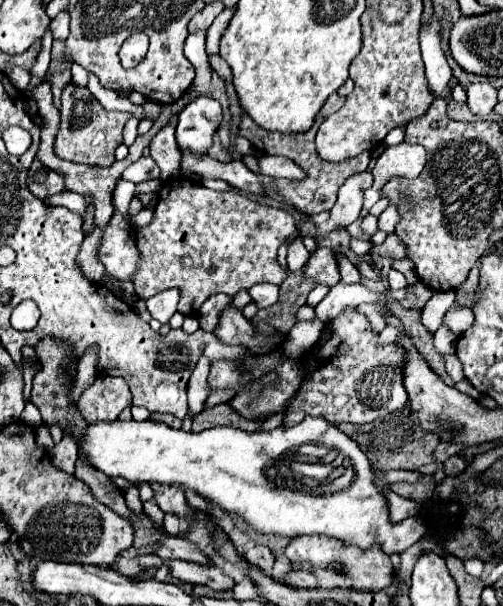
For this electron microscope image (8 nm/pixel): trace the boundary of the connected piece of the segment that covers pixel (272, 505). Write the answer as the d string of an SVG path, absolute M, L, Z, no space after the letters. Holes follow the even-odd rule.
M304 417L304 421L292 427L276 427L272 431L240 431L236 427L214 427L206 429L200 433L188 433L182 429L168 427L166 423L156 423L156 421L114 421L114 423L96 423L88 425L88 431L82 439L82 447L86 453L86 459L90 465L106 473L108 477L124 477L130 483L146 481L146 483L164 483L164 485L180 485L188 491L198 493L200 497L208 499L212 505L226 513L234 513L242 517L242 521L264 535L282 535L288 539L300 537L300 535L328 535L334 539L344 539L344 543L356 543L356 547L374 547L378 545L380 549L386 551L386 555L402 553L410 545L414 545L422 537L422 521L400 521L392 523L390 521L390 511L388 511L388 501L380 493L380 489L374 483L374 471L372 465L368 463L368 457L364 457L364 451L360 451L360 445L352 443L348 435L344 435L336 425L328 423L322 417ZM314 443L314 445L324 445L330 449L336 449L350 457L350 463L356 471L354 481L348 489L332 493L332 495L310 495L310 493L292 493L294 489L286 489L280 485L274 471L274 463L280 459L280 455L288 453L290 449L296 449L300 445Z

